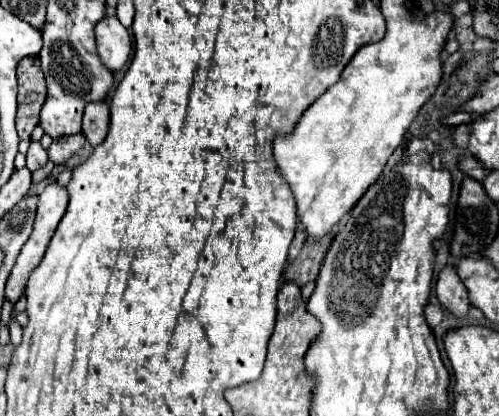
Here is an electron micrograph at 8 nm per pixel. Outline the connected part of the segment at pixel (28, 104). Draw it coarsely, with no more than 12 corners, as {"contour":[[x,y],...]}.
{"contour":[[39,57],[17,65],[17,133],[29,139],[47,87]]}

